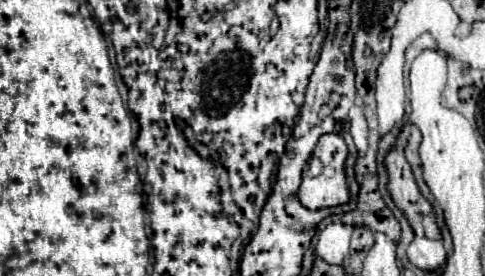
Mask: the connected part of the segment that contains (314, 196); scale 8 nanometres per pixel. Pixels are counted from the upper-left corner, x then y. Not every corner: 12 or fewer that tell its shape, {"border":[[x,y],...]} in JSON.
{"border":[[339,134],[315,146],[323,163],[317,177],[302,179],[297,196],[309,210],[349,200],[347,146]]}

